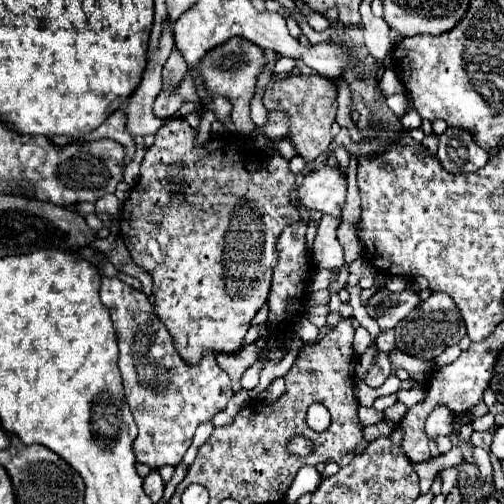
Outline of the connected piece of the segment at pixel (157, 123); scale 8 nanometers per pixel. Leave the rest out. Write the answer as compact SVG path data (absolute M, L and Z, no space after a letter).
M165 21L163 23L163 39L159 39L157 51L147 61L143 81L135 89L135 93L129 97L129 103L125 107L127 131L131 133L131 137L139 137L139 135L145 137L145 135L157 133L167 123L167 121L157 119L153 115L151 107L153 107L155 97L161 91L161 71L163 71L167 57L171 55L173 45L175 45L173 43L173 27L169 21Z

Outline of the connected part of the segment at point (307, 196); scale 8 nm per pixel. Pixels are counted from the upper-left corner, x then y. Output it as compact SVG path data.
M323 165L305 175L301 185L297 187L295 201L301 207L339 217L345 205L345 195L347 195L347 181L341 175L339 167Z

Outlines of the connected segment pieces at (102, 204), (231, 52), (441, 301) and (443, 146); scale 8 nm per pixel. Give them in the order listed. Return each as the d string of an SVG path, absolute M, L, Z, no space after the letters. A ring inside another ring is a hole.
M107 195L107 197L101 197L97 203L95 203L95 209L97 209L97 215L101 213L109 213L109 215L119 215L121 211L121 203L115 195Z
M233 37L225 45L211 49L199 65L199 69L205 77L205 83L207 83L207 91L211 95L223 95L223 97L231 99L233 123L242 135L247 135L256 128L250 119L250 103L255 91L257 91L257 77L265 69L265 63L267 63L265 55L259 47L251 45L249 41L245 41L241 37Z
M433 293L429 299L419 303L399 325L395 327L395 347L407 355L433 361L437 359L449 345L459 345L465 337L463 317L455 305L455 301L447 293Z
M449 127L449 129L439 137L437 159L439 159L439 163L443 165L443 169L447 169L449 173L475 173L475 171L479 171L479 169L489 161L489 155L487 155L479 145L475 145L475 139L473 139L467 131Z

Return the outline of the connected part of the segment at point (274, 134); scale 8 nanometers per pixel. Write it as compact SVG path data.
M271 111L267 115L267 123L265 123L265 133L271 141L283 139L287 137L287 129L289 129L289 117L287 113L279 113L279 111Z

